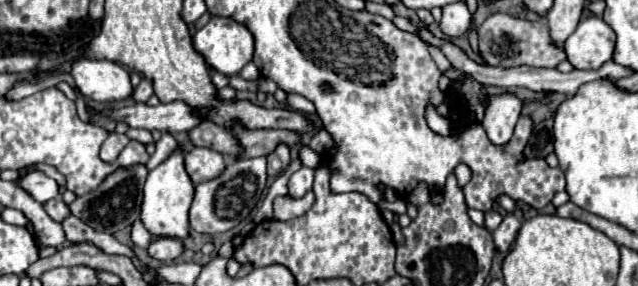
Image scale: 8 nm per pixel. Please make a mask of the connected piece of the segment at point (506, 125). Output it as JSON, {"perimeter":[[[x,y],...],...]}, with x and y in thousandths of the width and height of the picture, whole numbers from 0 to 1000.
{"perimeter":[[[773,332],[757,409],[757,451],[773,507],[788,514],[798,500],[807,430],[817,402],[817,353],[804,332]]]}

